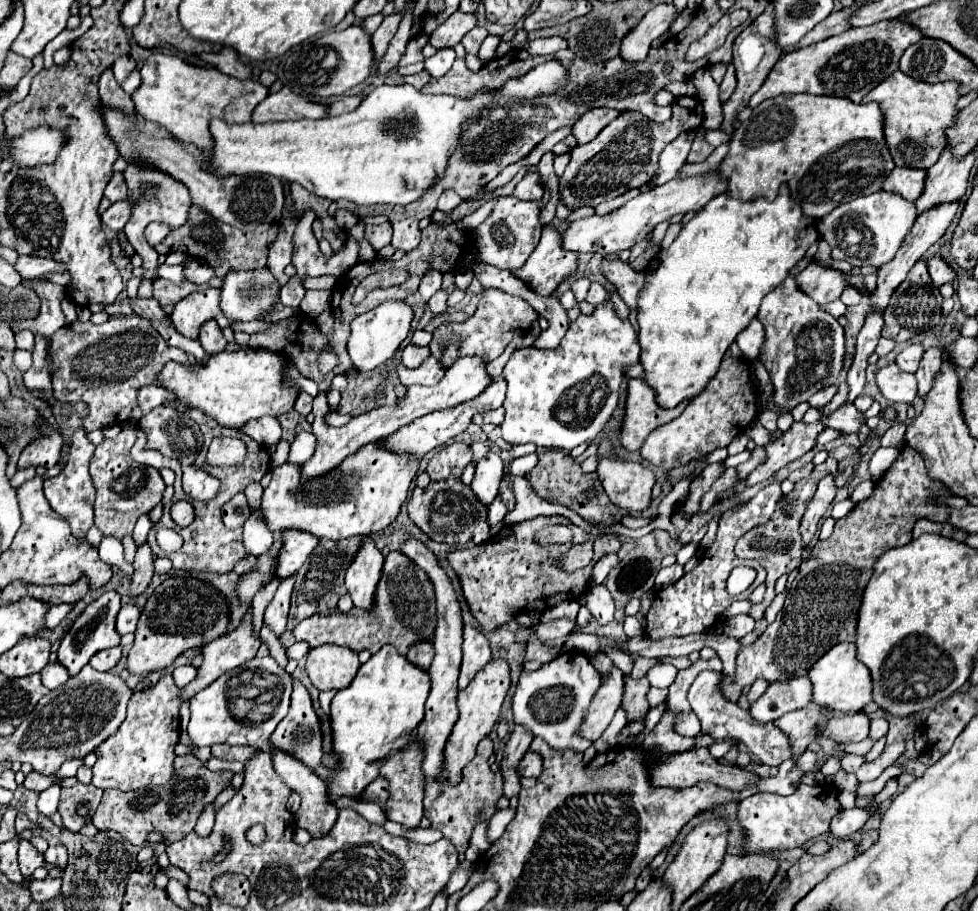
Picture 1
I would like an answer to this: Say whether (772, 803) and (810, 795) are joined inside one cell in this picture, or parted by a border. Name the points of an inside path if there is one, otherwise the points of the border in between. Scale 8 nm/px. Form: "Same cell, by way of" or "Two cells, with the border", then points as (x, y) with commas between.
Same cell, by way of (794, 815)

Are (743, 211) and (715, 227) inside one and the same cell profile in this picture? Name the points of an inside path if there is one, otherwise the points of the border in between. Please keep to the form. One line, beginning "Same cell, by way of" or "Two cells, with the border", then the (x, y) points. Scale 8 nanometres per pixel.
Same cell, by way of (731, 225)

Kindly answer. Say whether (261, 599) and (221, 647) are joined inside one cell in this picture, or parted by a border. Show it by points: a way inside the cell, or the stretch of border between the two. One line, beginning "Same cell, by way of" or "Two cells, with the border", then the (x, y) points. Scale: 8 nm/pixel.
Two cells, with the border (251, 607), (253, 609), (254, 633), (261, 635)

